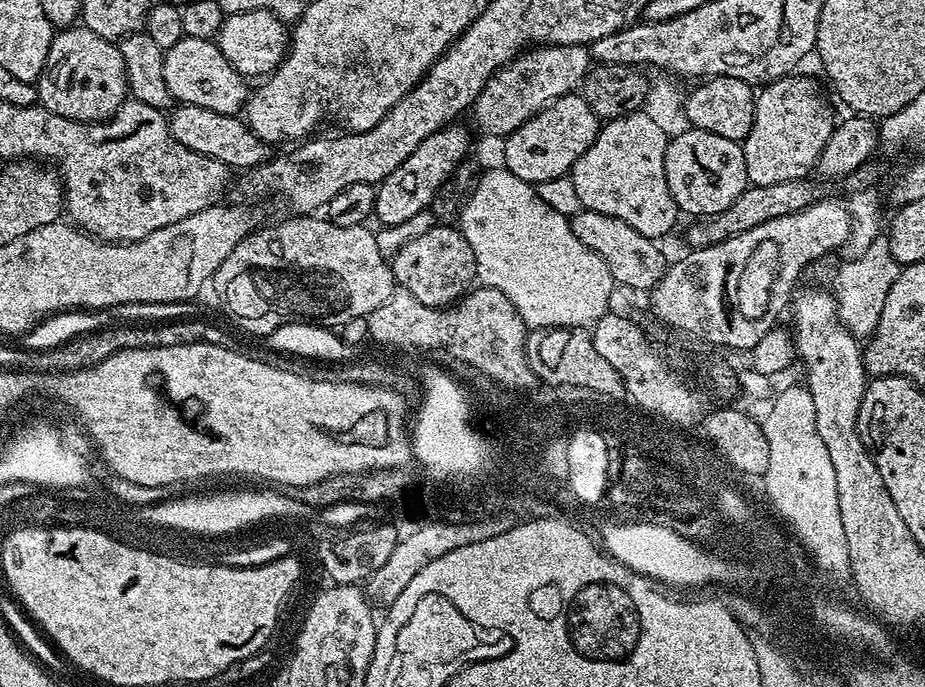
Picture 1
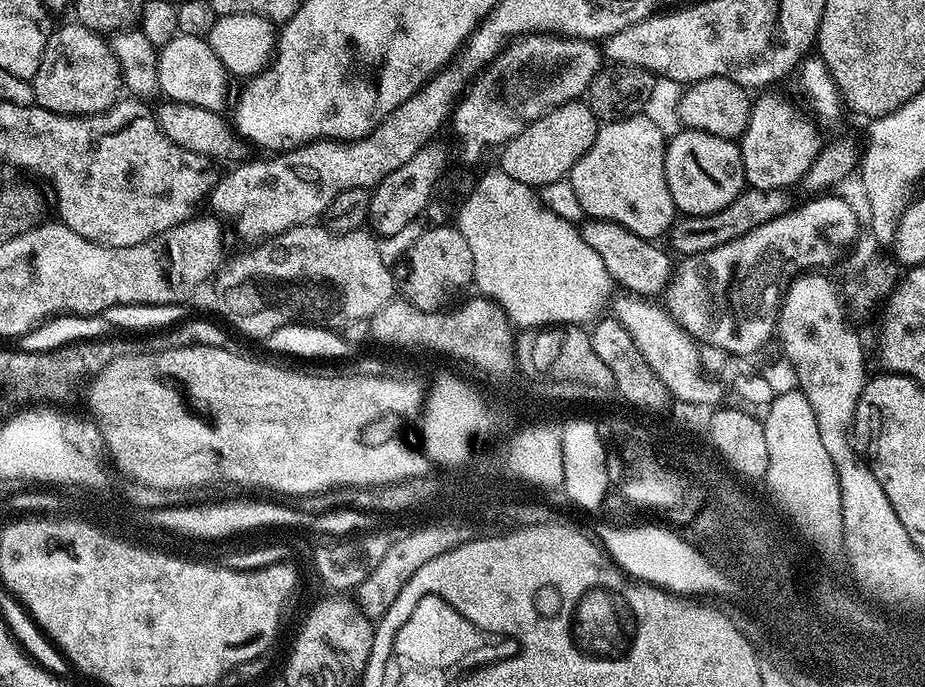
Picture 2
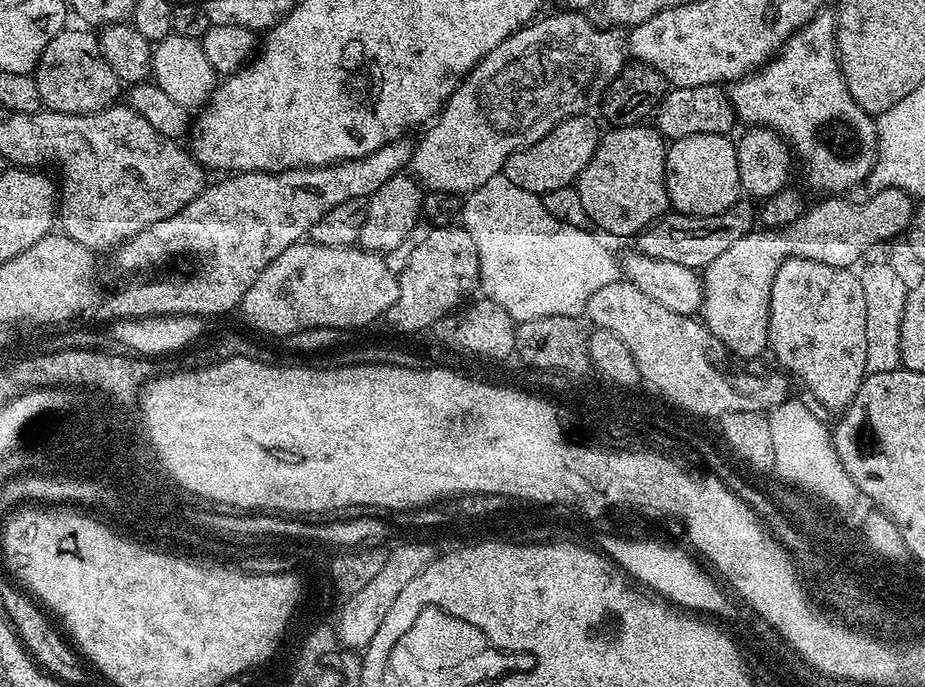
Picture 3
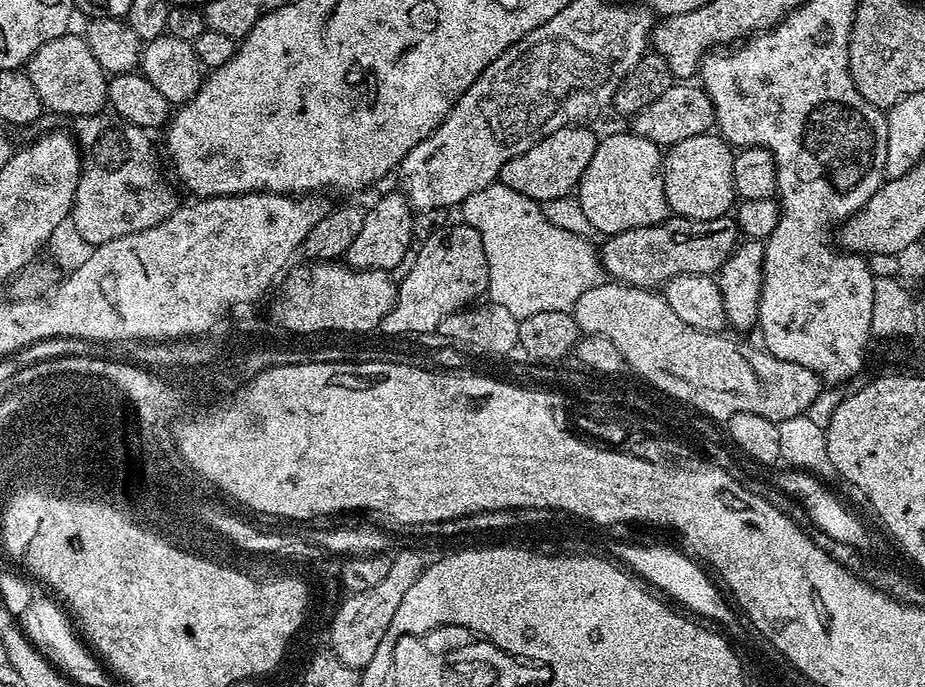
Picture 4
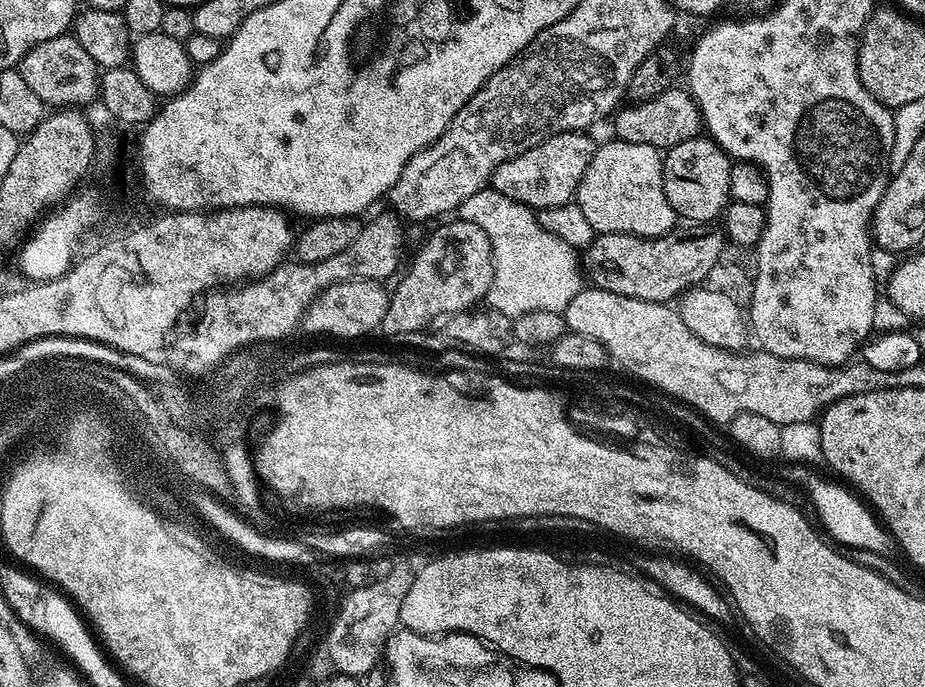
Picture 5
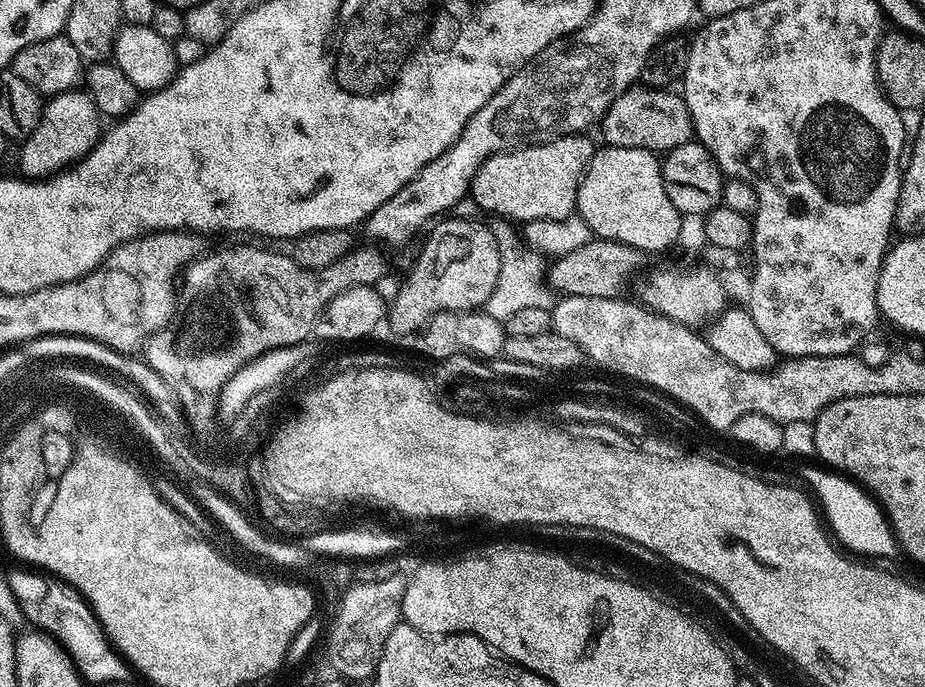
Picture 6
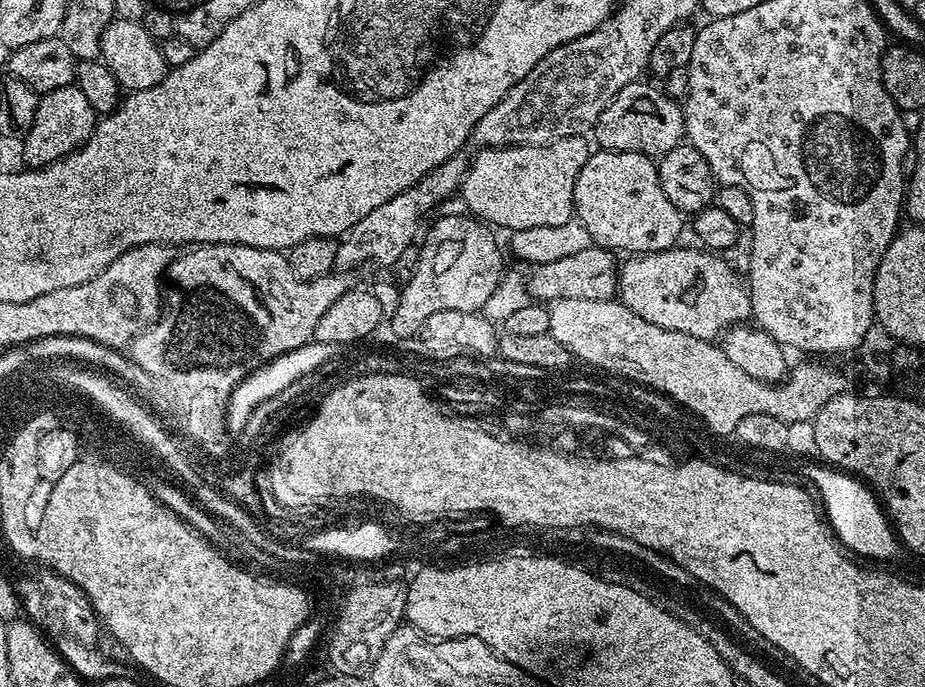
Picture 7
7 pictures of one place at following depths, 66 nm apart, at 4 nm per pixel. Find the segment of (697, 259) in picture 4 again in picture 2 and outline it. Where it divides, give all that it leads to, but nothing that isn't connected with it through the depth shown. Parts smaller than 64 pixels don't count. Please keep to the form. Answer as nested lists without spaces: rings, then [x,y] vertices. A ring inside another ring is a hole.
[[[745,187],[744,191],[738,194],[738,198],[734,198],[734,202],[730,202],[730,206],[726,206],[714,214],[681,215],[673,220],[671,228],[666,233],[666,241],[668,240],[669,244],[667,247],[677,257],[687,258],[714,250],[726,242],[734,242],[734,238],[742,238],[746,234],[750,234],[750,230],[758,230],[758,226],[778,218],[784,211],[787,211],[790,206],[788,195],[789,193],[783,188],[758,190],[757,188]]]

